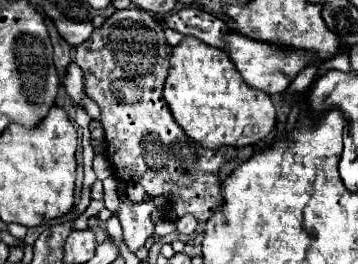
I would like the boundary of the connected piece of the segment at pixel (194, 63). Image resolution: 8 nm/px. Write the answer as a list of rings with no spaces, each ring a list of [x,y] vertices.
[[[191,36],[183,38],[179,46],[173,48],[171,60],[169,60],[169,76],[165,80],[163,88],[165,102],[169,104],[169,110],[175,118],[175,122],[183,128],[183,132],[195,140],[203,148],[219,148],[223,144],[227,146],[251,146],[263,140],[275,126],[275,106],[267,92],[255,90],[241,80],[241,74],[237,72],[235,64],[227,56],[225,50],[213,48],[201,40],[193,40]]]

